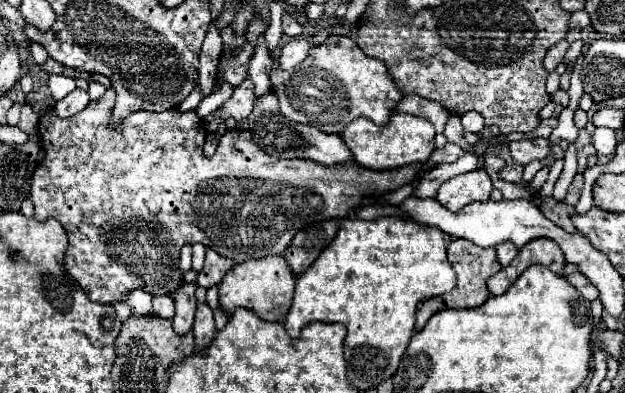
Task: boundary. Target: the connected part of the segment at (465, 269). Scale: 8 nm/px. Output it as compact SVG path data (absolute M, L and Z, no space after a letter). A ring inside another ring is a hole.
M463 247L459 253L451 253L449 255L449 261L457 273L457 285L453 291L441 295L441 297L431 297L431 299L425 299L417 305L417 323L415 323L415 331L421 331L425 327L425 323L429 321L431 315L435 315L437 311L441 309L447 309L447 307L479 307L487 301L489 297L489 291L487 291L487 277L495 275L501 265L497 261L497 253L495 253L495 247L491 249L481 249L481 247Z

